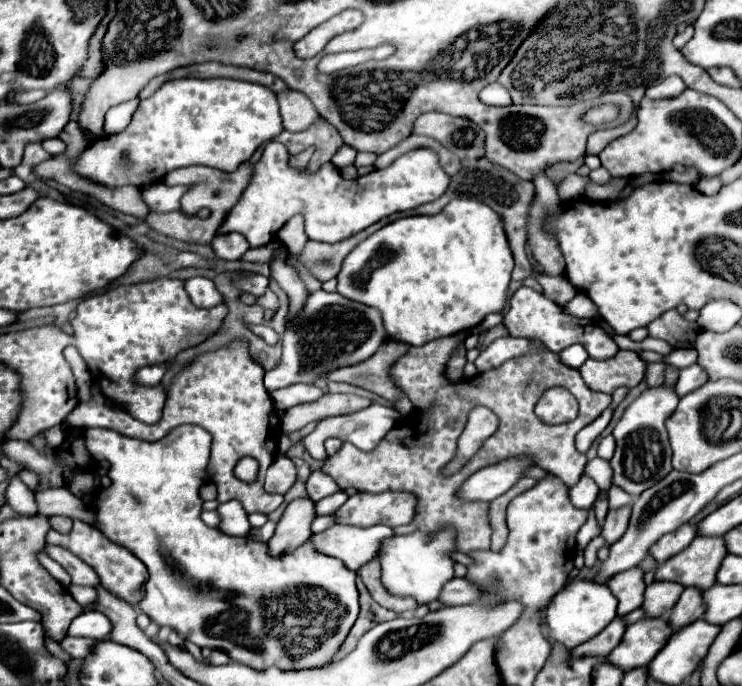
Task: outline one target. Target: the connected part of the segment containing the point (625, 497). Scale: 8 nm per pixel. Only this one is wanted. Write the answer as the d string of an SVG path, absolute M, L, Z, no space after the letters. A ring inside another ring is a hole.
M615 484L609 488L607 494L609 494L609 508L611 510L627 506L627 504L633 504L633 498L627 492L623 492L619 486L615 486Z

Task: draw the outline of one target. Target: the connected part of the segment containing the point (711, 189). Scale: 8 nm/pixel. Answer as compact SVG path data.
M715 176L715 178L701 178L695 188L697 188L699 192L703 192L703 194L715 194L715 192L721 188L721 182L719 182L717 176Z

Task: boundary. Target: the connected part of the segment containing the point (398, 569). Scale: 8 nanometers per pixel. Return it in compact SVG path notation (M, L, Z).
M441 530L433 536L425 536L423 532L413 532L409 536L393 536L381 544L381 580L389 592L397 596L411 596L419 604L427 604L435 600L437 592L441 592L441 586L453 578L453 560L449 558L451 552L455 552L453 530Z

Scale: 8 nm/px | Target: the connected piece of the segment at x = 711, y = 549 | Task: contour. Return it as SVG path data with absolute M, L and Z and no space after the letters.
M697 536L685 550L655 568L655 582L677 582L683 588L707 590L715 584L715 574L725 558L723 538Z

